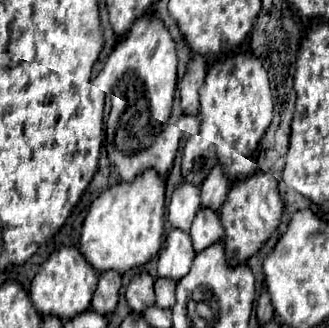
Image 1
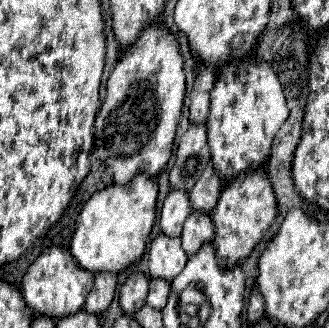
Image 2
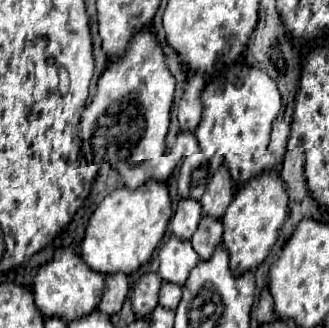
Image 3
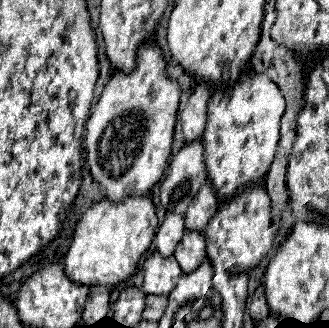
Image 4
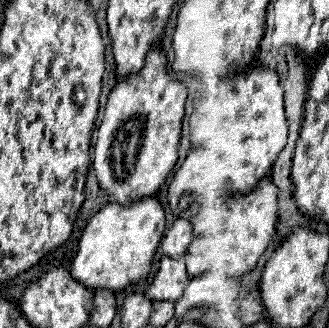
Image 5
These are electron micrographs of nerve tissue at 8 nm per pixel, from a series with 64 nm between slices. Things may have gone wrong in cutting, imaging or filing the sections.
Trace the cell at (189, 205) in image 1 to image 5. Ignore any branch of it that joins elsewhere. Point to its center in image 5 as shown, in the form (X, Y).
(175, 245)

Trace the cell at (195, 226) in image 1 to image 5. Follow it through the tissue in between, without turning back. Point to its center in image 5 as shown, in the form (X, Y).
(203, 254)

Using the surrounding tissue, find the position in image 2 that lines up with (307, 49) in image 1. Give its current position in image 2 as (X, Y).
(315, 53)

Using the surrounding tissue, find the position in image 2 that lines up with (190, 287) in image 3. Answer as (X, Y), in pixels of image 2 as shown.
(179, 289)

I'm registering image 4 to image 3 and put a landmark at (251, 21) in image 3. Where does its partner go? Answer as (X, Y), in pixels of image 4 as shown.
(256, 25)

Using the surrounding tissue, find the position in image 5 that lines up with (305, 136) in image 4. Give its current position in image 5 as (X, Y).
(310, 125)

